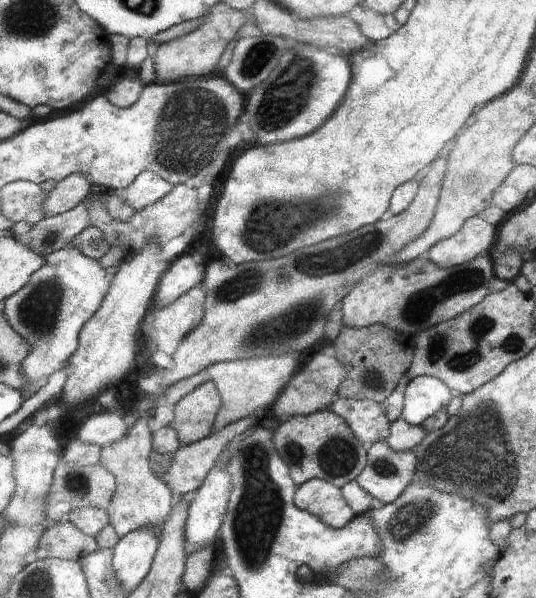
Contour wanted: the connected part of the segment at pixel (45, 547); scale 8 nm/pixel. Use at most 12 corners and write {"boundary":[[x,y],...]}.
{"boundary":[[69,520],[51,523],[38,559],[80,561],[99,549],[97,538]]}

